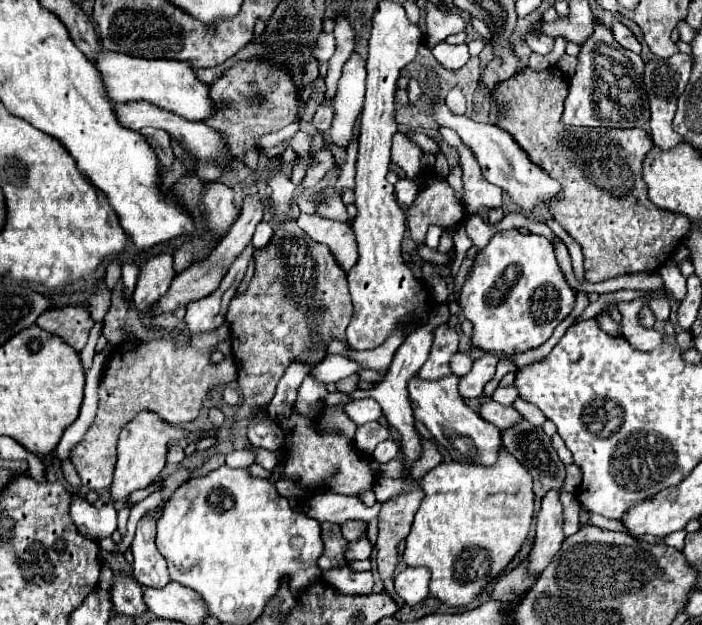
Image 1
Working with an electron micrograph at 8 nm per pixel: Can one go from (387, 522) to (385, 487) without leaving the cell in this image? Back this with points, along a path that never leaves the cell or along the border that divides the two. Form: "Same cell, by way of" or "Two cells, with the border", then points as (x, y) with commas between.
Two cells, with the border (382, 504), (384, 504), (384, 502), (387, 502), (388, 500), (397, 497), (399, 494), (408, 492), (411, 488)

